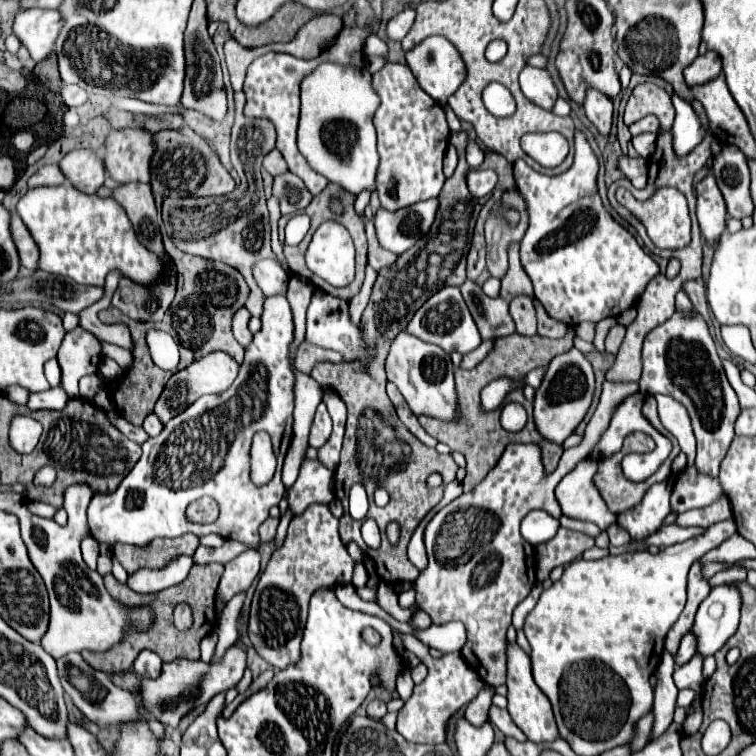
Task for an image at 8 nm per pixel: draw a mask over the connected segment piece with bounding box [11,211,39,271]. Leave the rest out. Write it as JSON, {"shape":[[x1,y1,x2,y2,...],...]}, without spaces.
{"shape":[[13,211,13,221,11,221,11,233,15,239,15,245,19,249,19,257,21,257,21,265,27,267,29,271,37,271,39,269,39,247,33,241,29,229,25,227,25,223,21,221,21,217,17,217,17,213]]}

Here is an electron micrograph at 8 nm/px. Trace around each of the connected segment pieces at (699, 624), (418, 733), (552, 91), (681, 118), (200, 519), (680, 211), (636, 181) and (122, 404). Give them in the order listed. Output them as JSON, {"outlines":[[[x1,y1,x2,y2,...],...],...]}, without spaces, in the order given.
{"outlines":[[[735,583,717,585,699,605,693,633,697,635,697,653,713,655,737,631,741,611,741,593]],[[405,635,405,647,407,647,407,651,417,655,427,665,429,675,419,685,415,685,413,695,399,711,397,731,411,743,427,743,427,745,445,743,449,719,463,705,467,705,469,701,473,701,477,697,477,693,483,687,483,681,481,681,479,673,463,659,463,655,459,651,447,653,441,659,433,659,429,655,429,647,425,643,421,643,419,639,415,639,413,635]],[[525,67,519,75,519,83,521,83,521,91,523,95,543,107,545,111,551,111,555,101,557,101,557,87,549,75,547,69,537,69,537,67]],[[673,93,671,99,677,113,673,123,673,147,675,147,675,153,683,157,701,143,701,139,705,137,705,131,695,111,691,109,691,105,687,105,687,101,683,101,683,97,677,97,677,93]],[[201,497,201,499,193,501,191,507,195,507,195,511,189,511,187,519,195,521,195,523,211,523,219,515,219,507,211,497]],[[659,187,651,199,637,201,627,189,617,189,617,201,627,207,641,223,647,227,647,235,659,249,681,249,691,241,691,219,687,211,687,201,673,187]],[[623,155,619,159,619,169,623,171,623,175,633,183,633,187,643,189,645,181,647,181,647,159,643,157,627,157]],[[129,321,125,323,129,329,131,329,131,335,133,335,133,343,135,343,135,349,133,349,133,357,135,357,135,363,133,363,133,369,123,377,123,381,113,381,107,389,117,405,117,411,133,425,141,425,143,419,147,417,147,413,153,411,155,407,155,401,159,399,165,383,167,383,167,371,159,371,159,367,151,361,151,355,149,355,149,349,145,345,145,333,149,329,149,323,141,323,141,321]]]}

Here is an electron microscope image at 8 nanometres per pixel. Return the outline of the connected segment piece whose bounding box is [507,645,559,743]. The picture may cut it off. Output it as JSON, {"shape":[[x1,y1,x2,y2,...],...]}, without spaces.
{"shape":[[507,645,507,653,509,653,509,661,507,661,507,687,509,687,507,701,509,701,509,705,507,705,507,709,509,709,511,719,533,743,551,743,551,741,559,739,559,731,557,731,557,725,553,719,551,703,541,693,541,689,535,685,535,681,531,677,529,655,525,655,519,645]]}

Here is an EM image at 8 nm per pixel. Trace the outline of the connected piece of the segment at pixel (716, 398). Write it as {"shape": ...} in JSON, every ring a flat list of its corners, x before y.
{"shape":[[675,311,665,323,657,325,643,341,643,375,639,381,639,391,647,395,671,395,683,403,693,421,693,433,697,439,697,461,695,467,699,473,711,477,719,475,719,465,735,437,733,425,739,417,739,401,725,377,723,363,717,355,715,343,709,335,705,319,693,311,683,313]]}

